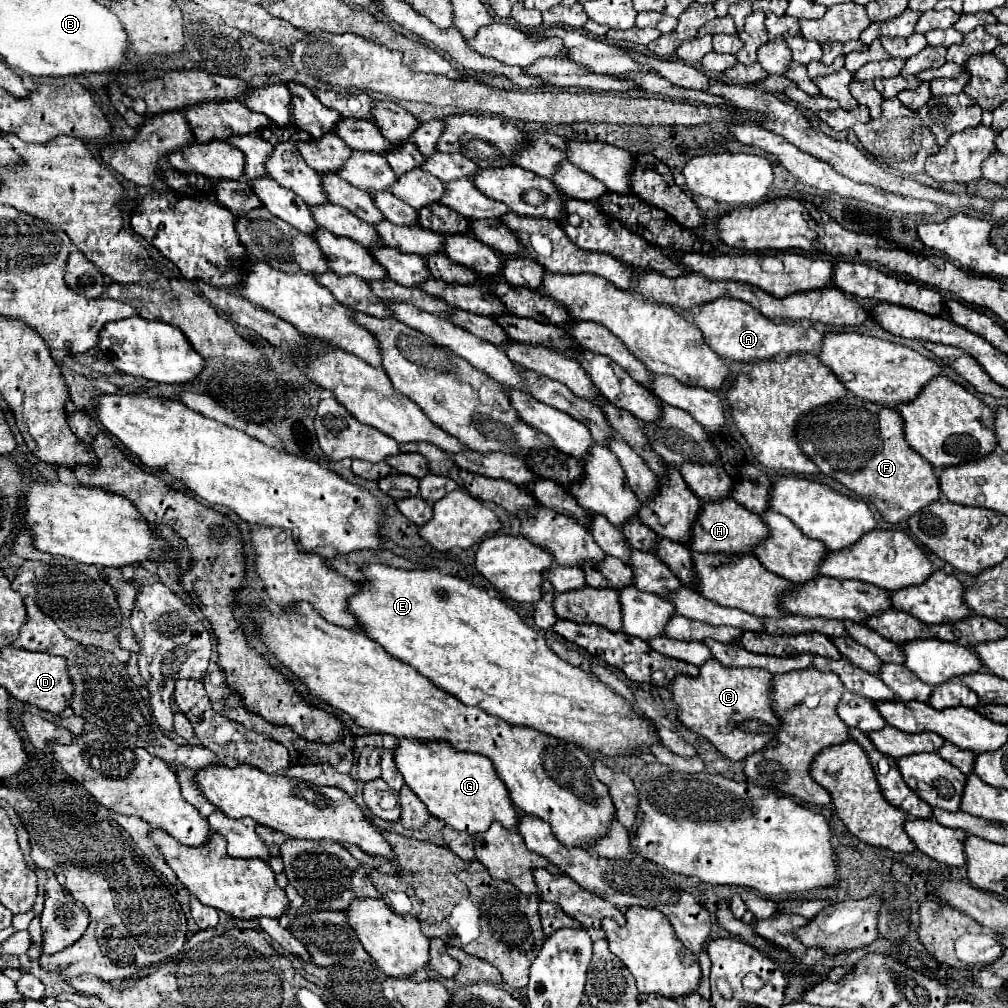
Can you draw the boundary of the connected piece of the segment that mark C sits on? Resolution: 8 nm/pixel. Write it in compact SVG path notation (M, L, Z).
M709 658L697 678L677 676L669 690L679 706L679 720L693 732L705 736L729 760L745 760L747 756L763 750L771 742L781 720L773 706L773 674L763 668L727 668L719 660Z

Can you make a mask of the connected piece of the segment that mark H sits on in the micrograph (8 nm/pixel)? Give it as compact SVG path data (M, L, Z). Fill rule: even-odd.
M733 498L723 500L723 504L703 504L699 512L699 520L695 522L693 528L693 538L689 548L697 552L717 552L717 554L751 554L753 548L761 542L767 540L767 524L741 504L737 504Z

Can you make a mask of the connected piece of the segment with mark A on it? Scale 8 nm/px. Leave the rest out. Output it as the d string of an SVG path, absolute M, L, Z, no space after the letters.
M719 298L701 306L695 316L695 324L703 332L705 342L723 358L733 362L757 362L757 360L775 360L779 356L791 356L799 352L819 352L823 346L823 332L815 326L803 326L799 322L775 322L757 312L751 304L735 298Z

